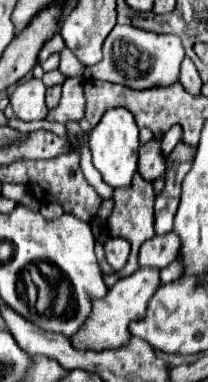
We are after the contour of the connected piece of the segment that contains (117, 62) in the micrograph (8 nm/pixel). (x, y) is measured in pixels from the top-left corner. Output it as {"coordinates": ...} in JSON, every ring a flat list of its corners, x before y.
{"coordinates":[[115,25,103,43,103,61,93,67,87,67,85,75,91,79,99,79,99,81,127,85,131,89,153,89,159,85,167,87,171,83,179,81,179,69,181,69,183,57,185,57,185,51,183,51,181,39,175,35,157,35,157,33,143,31,143,29,135,29,131,25]]}

